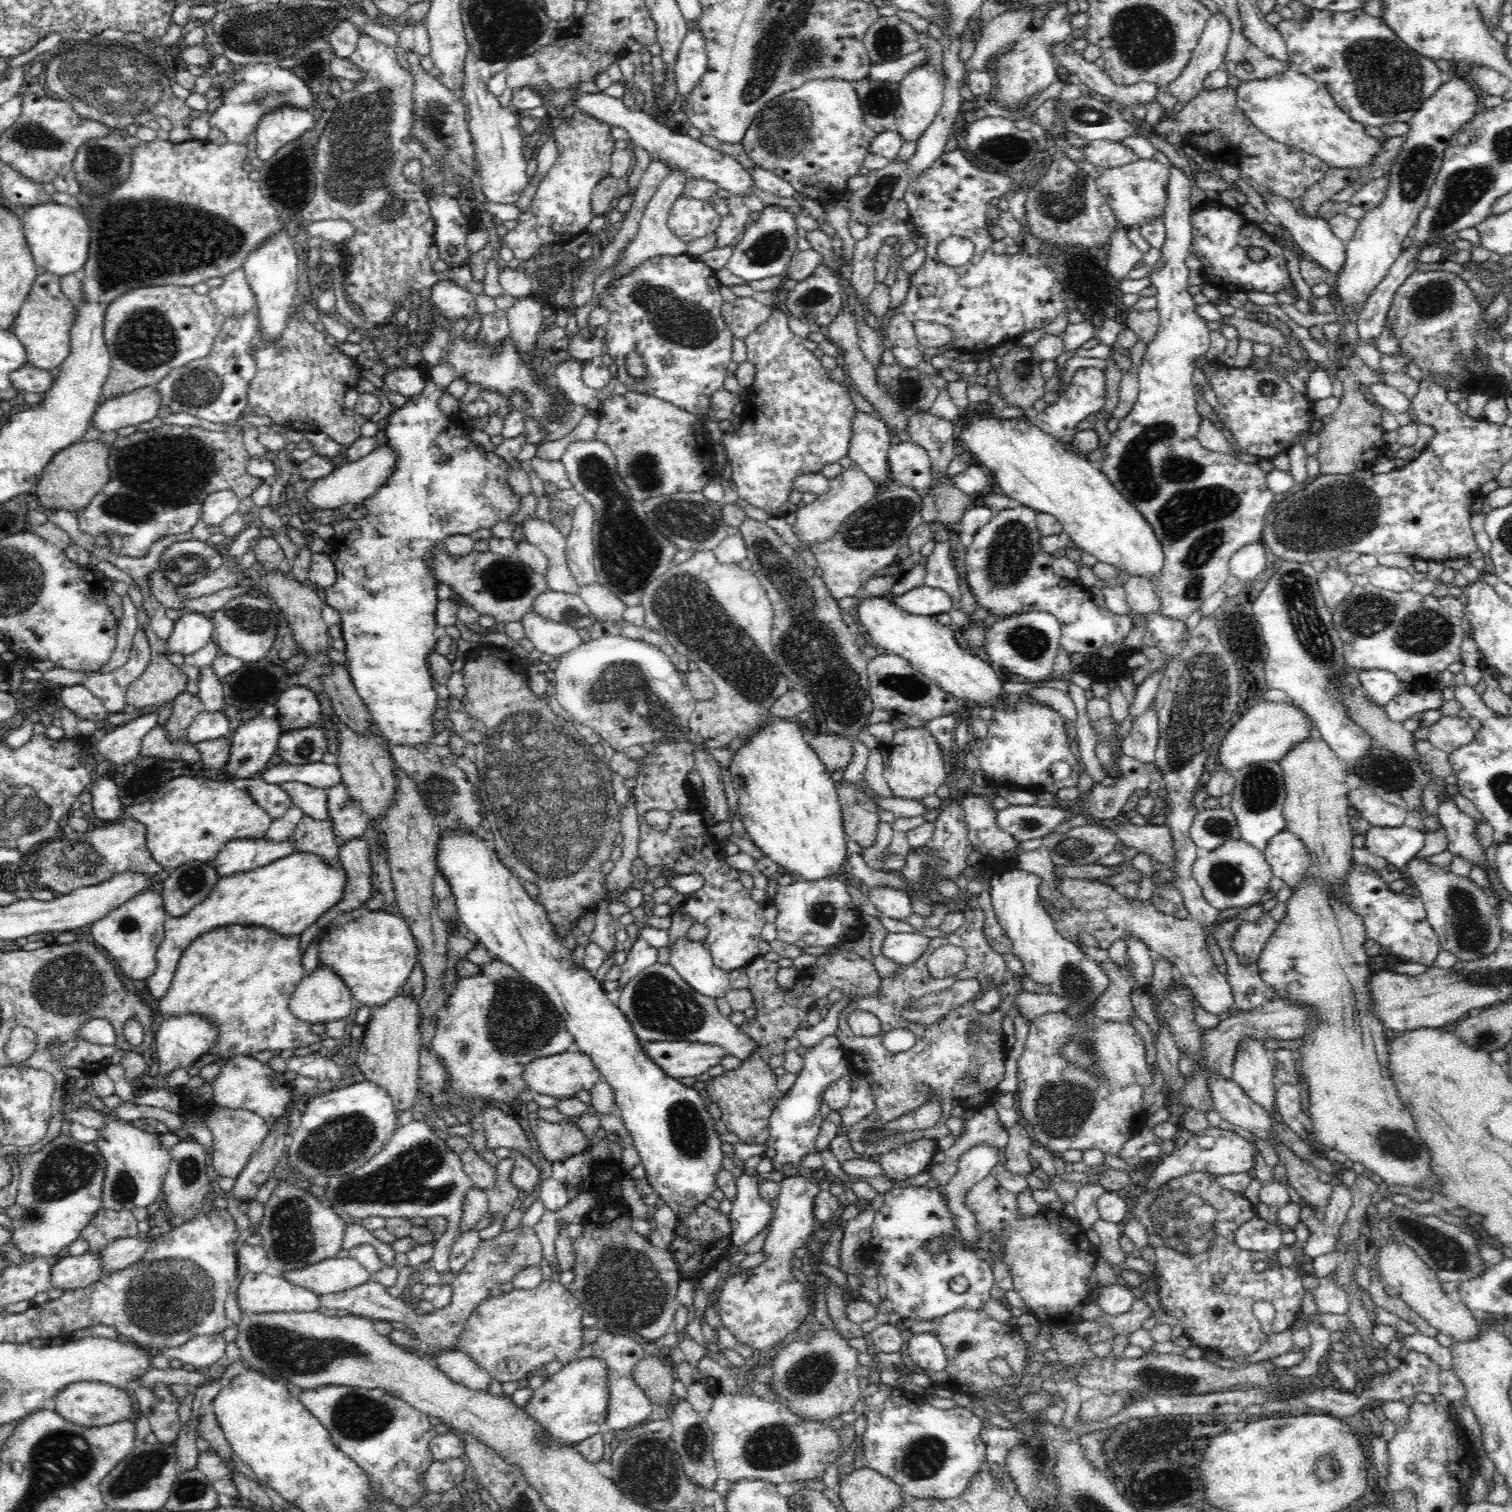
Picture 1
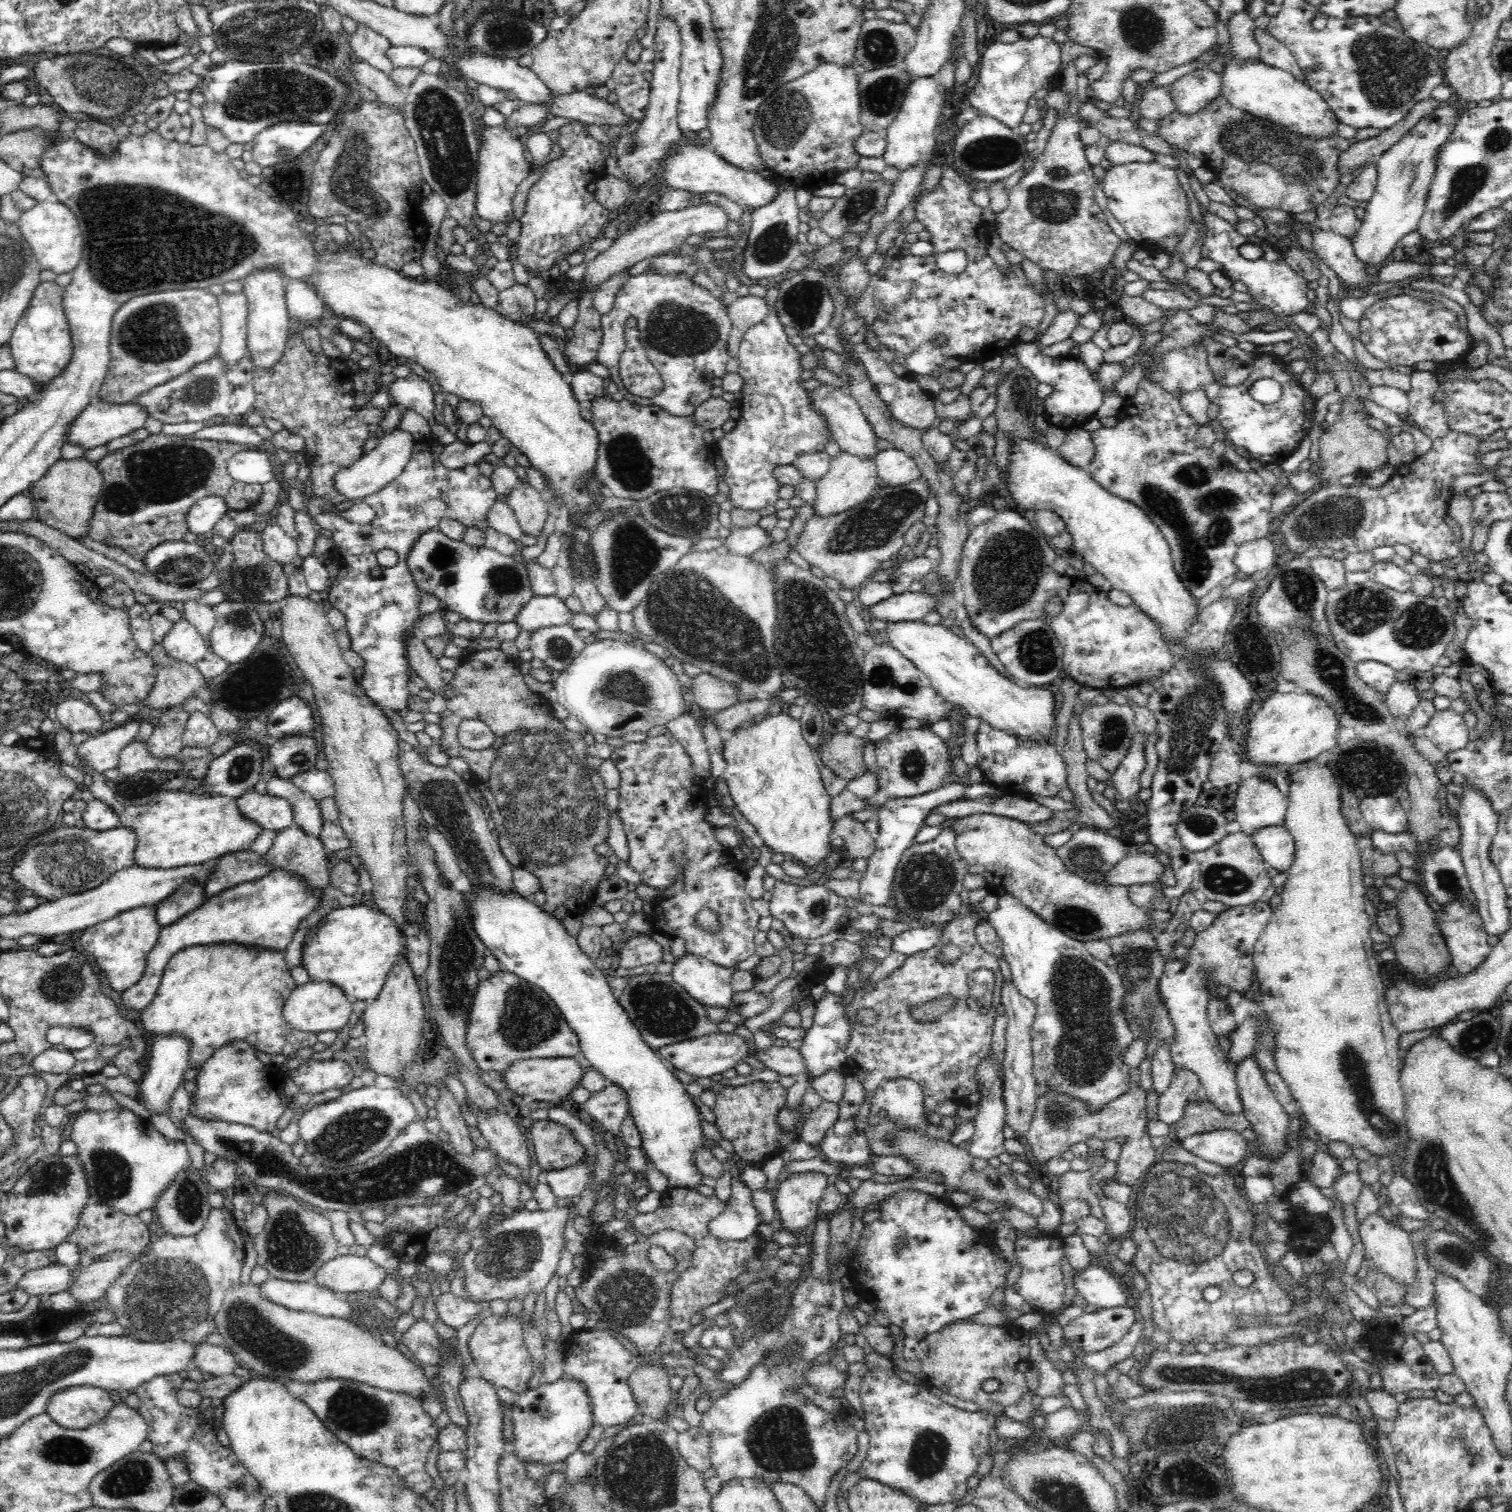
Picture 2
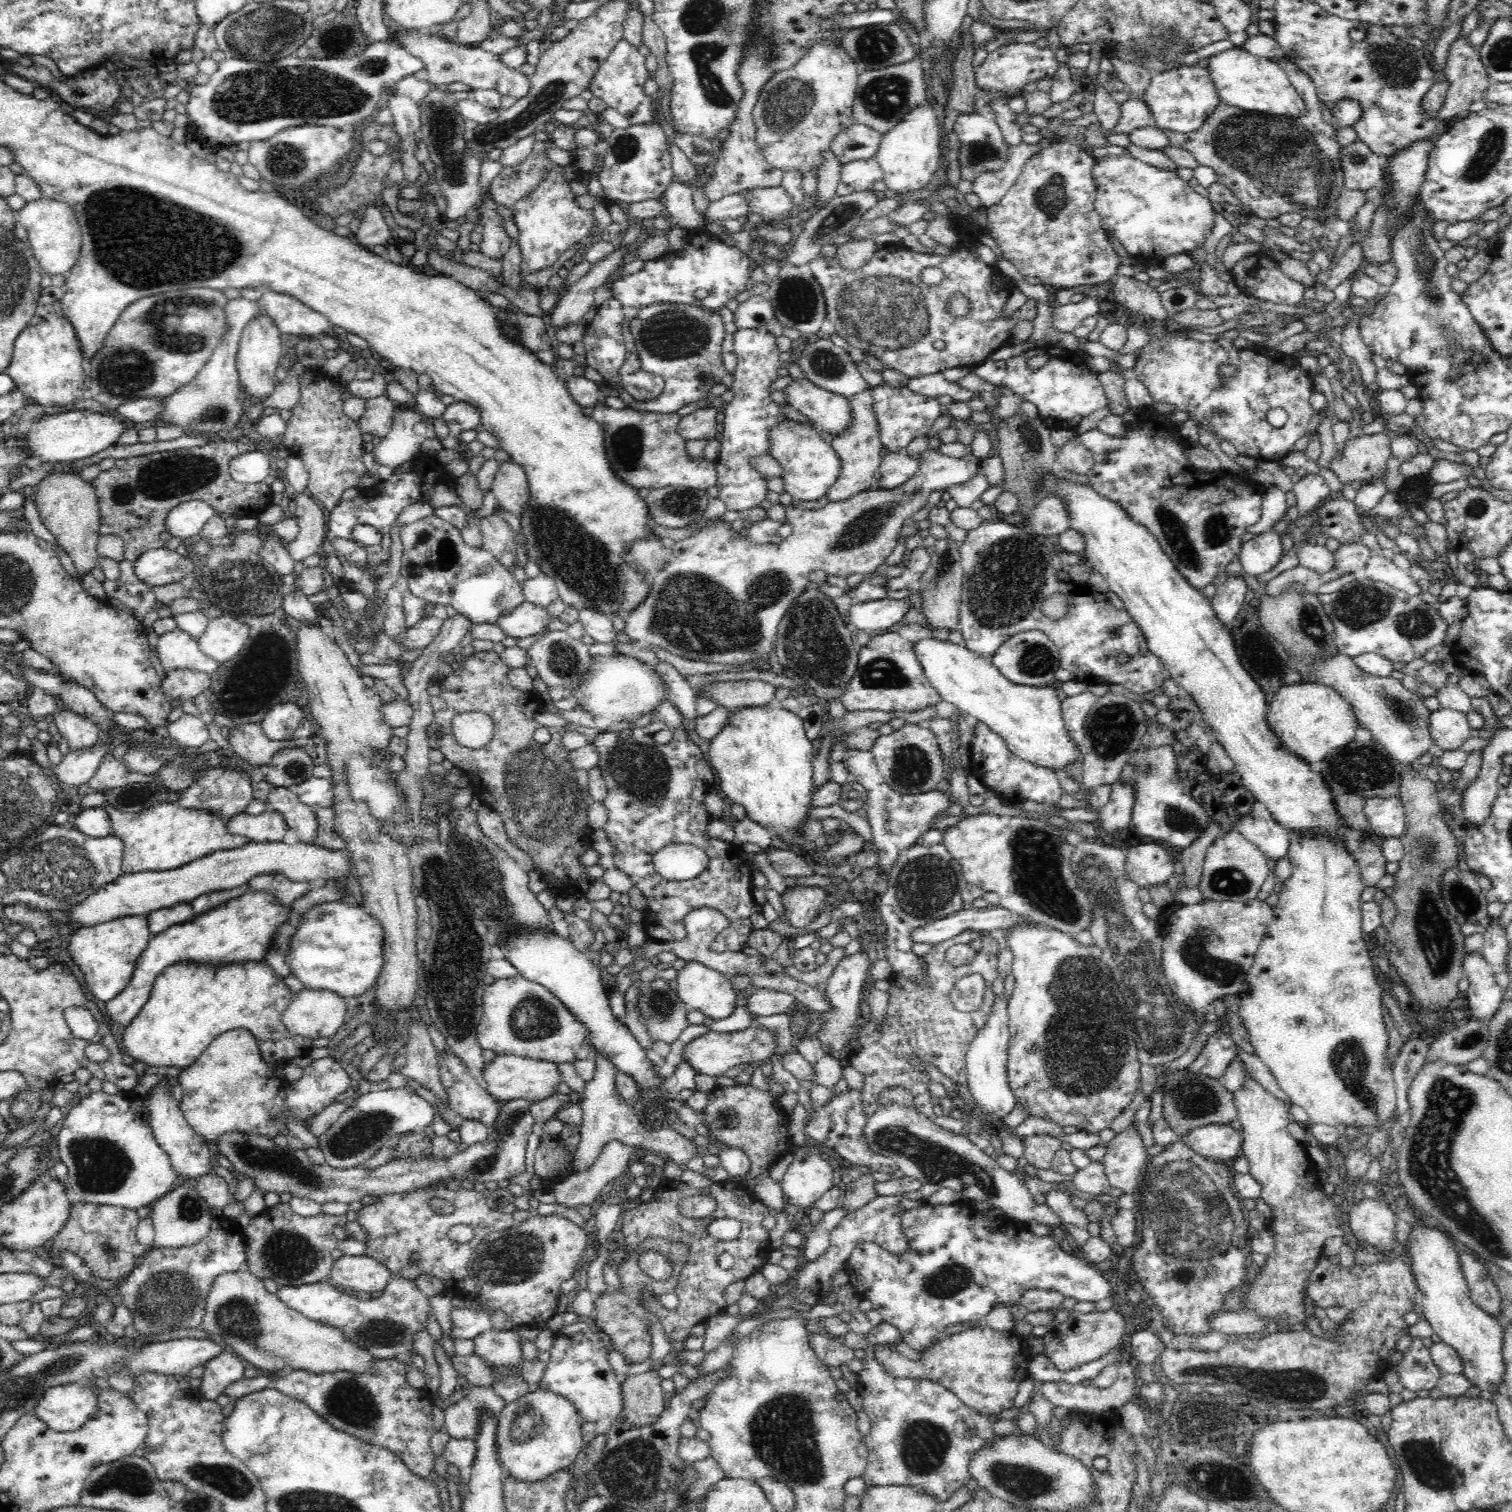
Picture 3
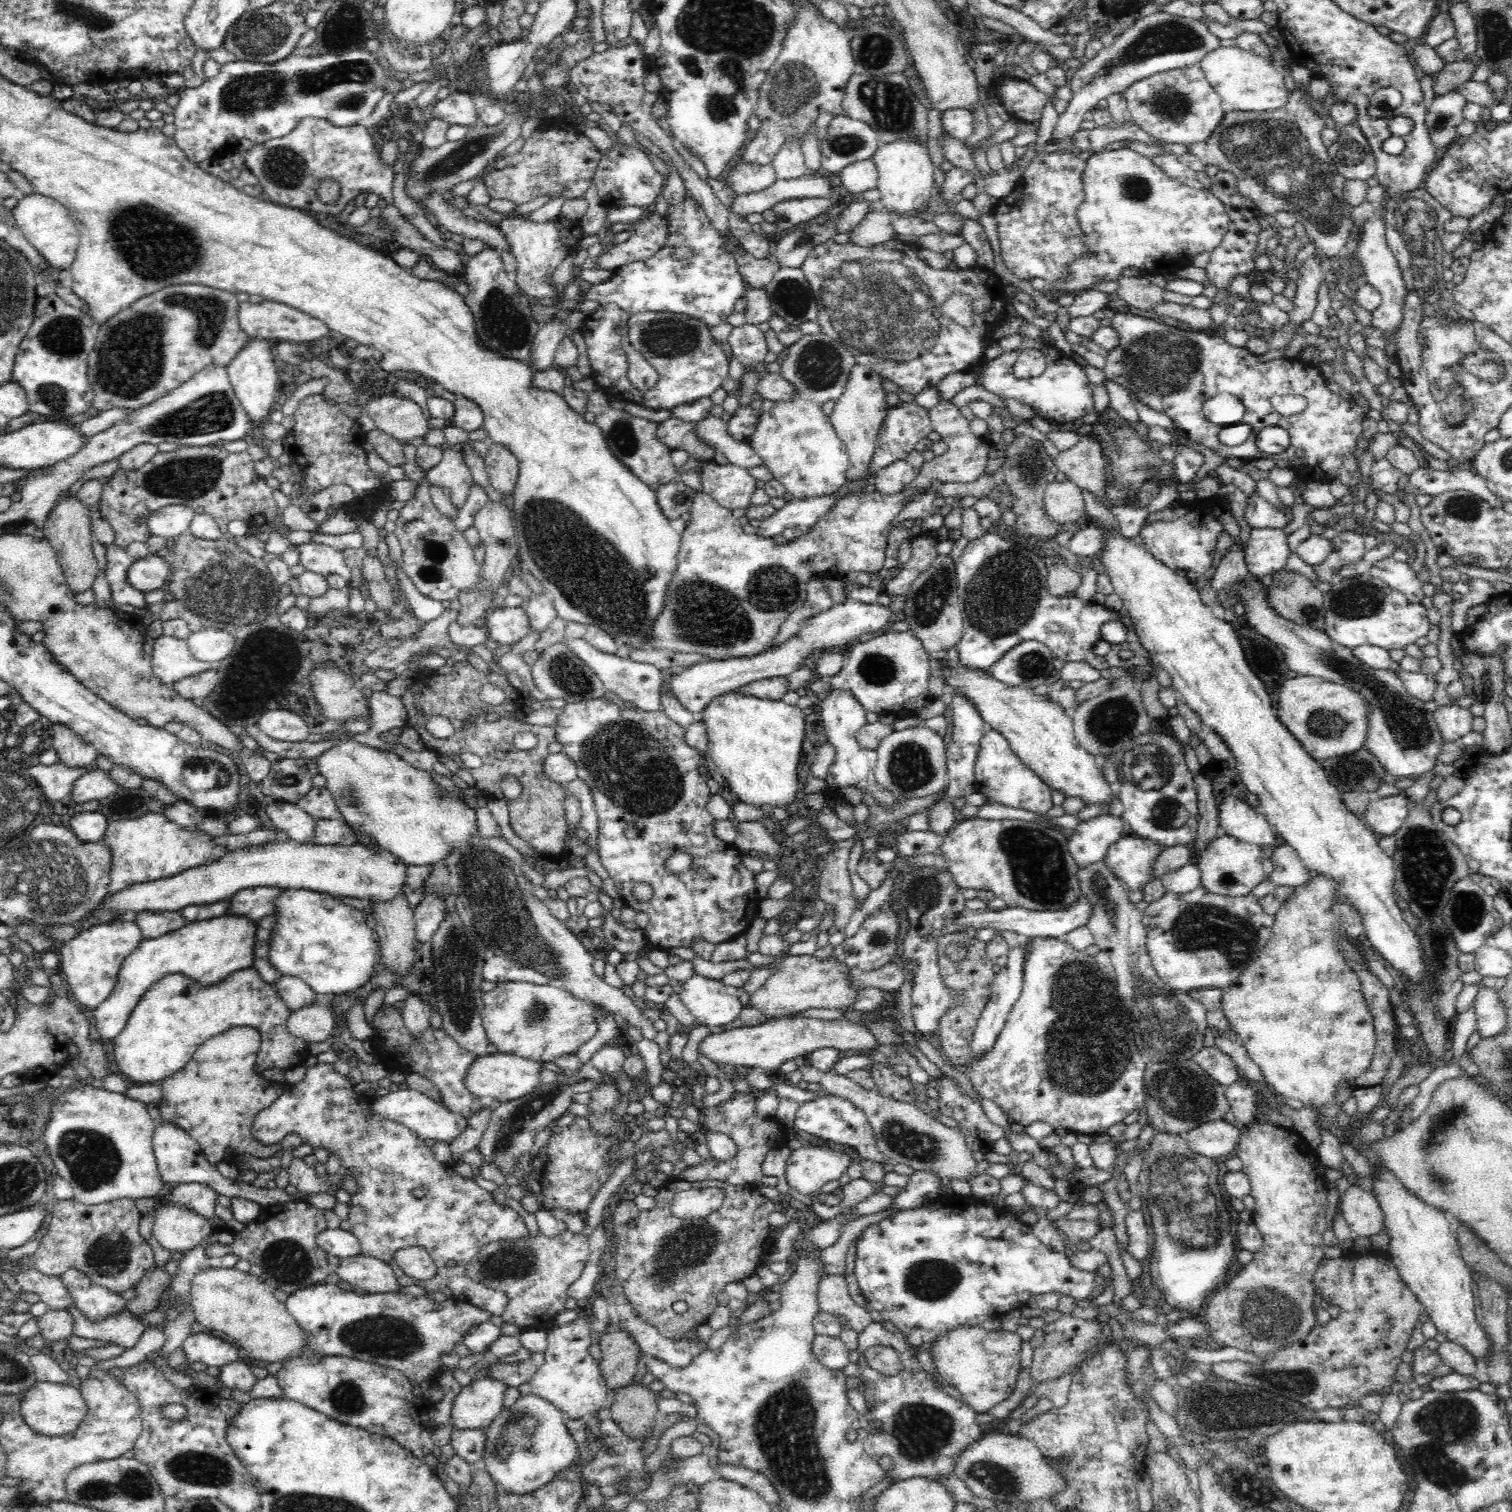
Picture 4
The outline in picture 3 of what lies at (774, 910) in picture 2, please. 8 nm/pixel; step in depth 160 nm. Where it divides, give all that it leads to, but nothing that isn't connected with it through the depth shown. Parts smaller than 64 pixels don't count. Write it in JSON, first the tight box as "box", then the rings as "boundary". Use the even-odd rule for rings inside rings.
{"box":[780,886,826,928],"boundary":[[[818,886],[788,887],[780,902],[784,907],[785,919],[796,928],[810,926],[826,907],[826,888]]]}

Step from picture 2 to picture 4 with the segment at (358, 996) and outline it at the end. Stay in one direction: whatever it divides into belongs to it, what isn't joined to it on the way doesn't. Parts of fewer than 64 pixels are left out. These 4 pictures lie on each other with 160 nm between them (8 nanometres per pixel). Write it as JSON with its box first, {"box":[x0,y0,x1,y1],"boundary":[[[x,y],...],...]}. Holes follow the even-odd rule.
{"box":[268,888,381,994],"boundary":[[[282,888],[272,900],[274,918],[269,934],[268,961],[281,976],[300,978],[315,994],[344,994],[361,988],[372,976],[381,950],[360,910],[341,902],[340,898],[324,892]]]}

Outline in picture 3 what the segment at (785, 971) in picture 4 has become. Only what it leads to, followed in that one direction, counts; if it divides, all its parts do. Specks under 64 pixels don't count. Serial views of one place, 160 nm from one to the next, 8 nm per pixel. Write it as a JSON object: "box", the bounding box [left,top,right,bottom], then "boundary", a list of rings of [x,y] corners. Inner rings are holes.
{"box":[745,989,794,1016],"boundary":[[[758,989],[748,997],[745,1005],[748,1013],[756,1016],[776,1016],[788,1012],[788,1008],[794,1004],[794,995],[788,996],[788,992]]]}

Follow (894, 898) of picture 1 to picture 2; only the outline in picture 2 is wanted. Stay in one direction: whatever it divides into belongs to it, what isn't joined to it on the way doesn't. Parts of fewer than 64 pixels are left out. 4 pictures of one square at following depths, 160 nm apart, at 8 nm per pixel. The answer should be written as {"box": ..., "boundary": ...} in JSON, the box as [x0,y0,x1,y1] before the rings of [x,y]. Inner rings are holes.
{"box":[860,778,1004,906],"boundary":[[[954,778],[949,779],[940,788],[932,792],[920,794],[910,798],[888,798],[882,807],[876,810],[876,817],[879,820],[880,830],[875,837],[876,850],[869,858],[868,869],[863,873],[860,880],[861,898],[876,906],[886,906],[893,899],[893,881],[902,854],[910,846],[915,844],[915,837],[918,831],[926,825],[931,810],[941,804],[948,804],[955,800],[980,800],[983,796],[992,796],[999,799],[1004,794],[990,782],[977,782],[969,785],[960,784]]]}

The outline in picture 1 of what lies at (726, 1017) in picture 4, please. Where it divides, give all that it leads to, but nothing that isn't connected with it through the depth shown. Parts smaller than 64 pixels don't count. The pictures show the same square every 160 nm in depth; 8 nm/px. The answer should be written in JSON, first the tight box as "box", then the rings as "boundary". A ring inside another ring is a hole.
{"box":[669,935,731,999],"boundary":[[[686,935],[677,939],[670,947],[669,965],[680,974],[680,977],[693,990],[703,994],[705,997],[713,999],[722,998],[731,990],[728,973],[720,968],[717,968],[709,956],[708,946],[702,945],[700,941],[691,941],[686,938]]]}

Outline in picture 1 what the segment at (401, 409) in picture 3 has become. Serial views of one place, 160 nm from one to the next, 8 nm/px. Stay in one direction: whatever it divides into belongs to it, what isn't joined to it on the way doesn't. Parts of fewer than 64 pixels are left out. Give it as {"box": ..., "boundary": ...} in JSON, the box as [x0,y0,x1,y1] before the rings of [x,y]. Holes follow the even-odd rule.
{"box":[306,442,397,511],"boundary":[[[385,442],[356,462],[328,467],[325,472],[315,478],[314,484],[309,485],[306,490],[306,500],[314,511],[322,510],[322,508],[323,510],[334,510],[334,508],[350,504],[358,506],[385,486],[386,480],[395,471],[396,463],[397,452],[391,447],[391,444]]]}

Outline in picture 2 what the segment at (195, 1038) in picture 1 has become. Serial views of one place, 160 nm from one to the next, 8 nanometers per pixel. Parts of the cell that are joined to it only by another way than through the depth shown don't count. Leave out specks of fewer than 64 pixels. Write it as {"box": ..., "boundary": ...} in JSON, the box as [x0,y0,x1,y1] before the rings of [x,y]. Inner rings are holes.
{"box":[139,1036,189,1112],"boundary":[[[160,1036],[152,1045],[149,1070],[139,1083],[139,1092],[150,1112],[168,1112],[170,1097],[189,1068],[188,1052],[183,1036]]]}

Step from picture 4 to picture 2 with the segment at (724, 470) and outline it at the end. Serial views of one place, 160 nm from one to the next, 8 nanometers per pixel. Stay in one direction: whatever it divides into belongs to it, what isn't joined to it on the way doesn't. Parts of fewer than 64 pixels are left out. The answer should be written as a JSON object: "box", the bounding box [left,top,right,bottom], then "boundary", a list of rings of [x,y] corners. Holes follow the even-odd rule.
{"box":[718,287,834,510],"boundary":[[[767,287],[765,301],[769,304],[770,312],[766,318],[758,324],[752,325],[742,336],[740,341],[740,362],[738,375],[743,383],[741,388],[742,398],[739,401],[739,417],[735,428],[727,433],[724,438],[718,440],[719,454],[725,462],[725,482],[730,488],[729,500],[734,507],[742,510],[760,510],[768,506],[775,506],[779,500],[779,483],[774,478],[774,468],[786,464],[792,465],[793,458],[800,451],[822,451],[826,448],[826,442],[834,440],[829,430],[828,422],[821,416],[813,404],[811,404],[811,392],[802,386],[802,362],[803,356],[796,350],[796,346],[790,343],[784,325],[780,322],[774,302],[778,298],[779,290],[776,287]]]}

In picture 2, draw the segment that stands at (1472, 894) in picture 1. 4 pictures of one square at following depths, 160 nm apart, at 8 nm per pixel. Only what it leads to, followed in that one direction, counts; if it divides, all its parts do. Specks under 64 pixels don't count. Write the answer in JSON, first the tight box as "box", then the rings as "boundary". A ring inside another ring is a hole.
{"box":[1440,900,1490,974],"boundary":[[[1454,900],[1442,905],[1440,915],[1442,933],[1446,934],[1447,947],[1452,953],[1453,966],[1461,974],[1470,974],[1490,954],[1488,933],[1482,928],[1479,910],[1468,900]]]}

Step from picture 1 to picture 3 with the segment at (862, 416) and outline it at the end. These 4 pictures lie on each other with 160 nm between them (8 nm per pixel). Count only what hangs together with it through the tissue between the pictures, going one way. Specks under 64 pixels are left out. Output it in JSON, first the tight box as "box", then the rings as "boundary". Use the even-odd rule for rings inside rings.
{"box":[783,379,852,437],"boundary":[[[797,379],[783,391],[786,393],[786,404],[823,428],[829,437],[836,436],[852,422],[849,400],[844,396],[829,393],[812,382]]]}

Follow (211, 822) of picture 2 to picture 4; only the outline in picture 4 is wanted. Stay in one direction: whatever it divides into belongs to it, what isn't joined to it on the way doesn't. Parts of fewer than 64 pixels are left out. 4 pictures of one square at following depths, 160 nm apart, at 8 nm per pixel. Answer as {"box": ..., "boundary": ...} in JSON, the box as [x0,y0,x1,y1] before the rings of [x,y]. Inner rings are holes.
{"box":[103,812,227,899],"boundary":[[[149,812],[135,819],[110,821],[103,840],[113,859],[109,890],[106,893],[110,899],[127,888],[163,881],[164,878],[176,877],[188,870],[211,865],[227,854],[227,849],[216,844],[206,831],[185,830],[168,819],[164,812]]]}

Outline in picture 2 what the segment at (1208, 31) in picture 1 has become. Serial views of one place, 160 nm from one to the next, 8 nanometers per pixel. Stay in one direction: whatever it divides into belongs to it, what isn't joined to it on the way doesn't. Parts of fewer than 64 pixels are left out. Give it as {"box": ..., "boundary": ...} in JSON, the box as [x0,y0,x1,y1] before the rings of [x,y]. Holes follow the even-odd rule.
{"box":[1134,87,1176,120],"boundary":[[[1152,87],[1139,99],[1139,110],[1134,115],[1137,118],[1150,118],[1150,120],[1163,119],[1176,111],[1176,103],[1172,99],[1170,87]]]}

